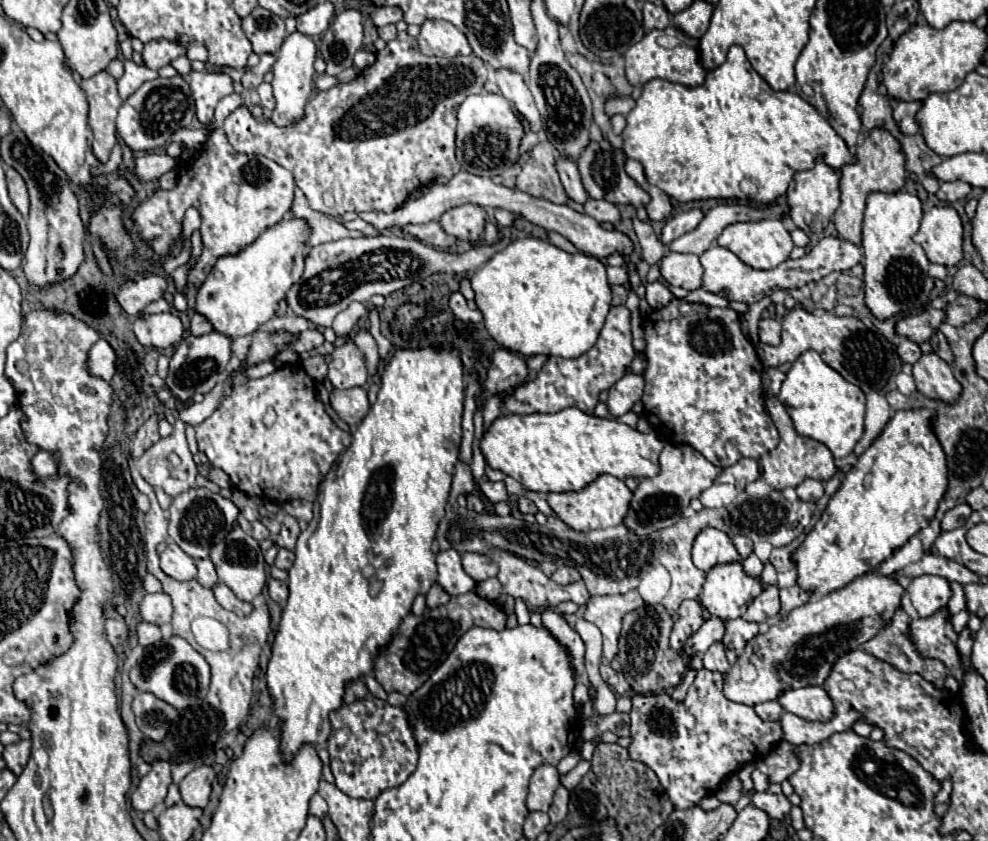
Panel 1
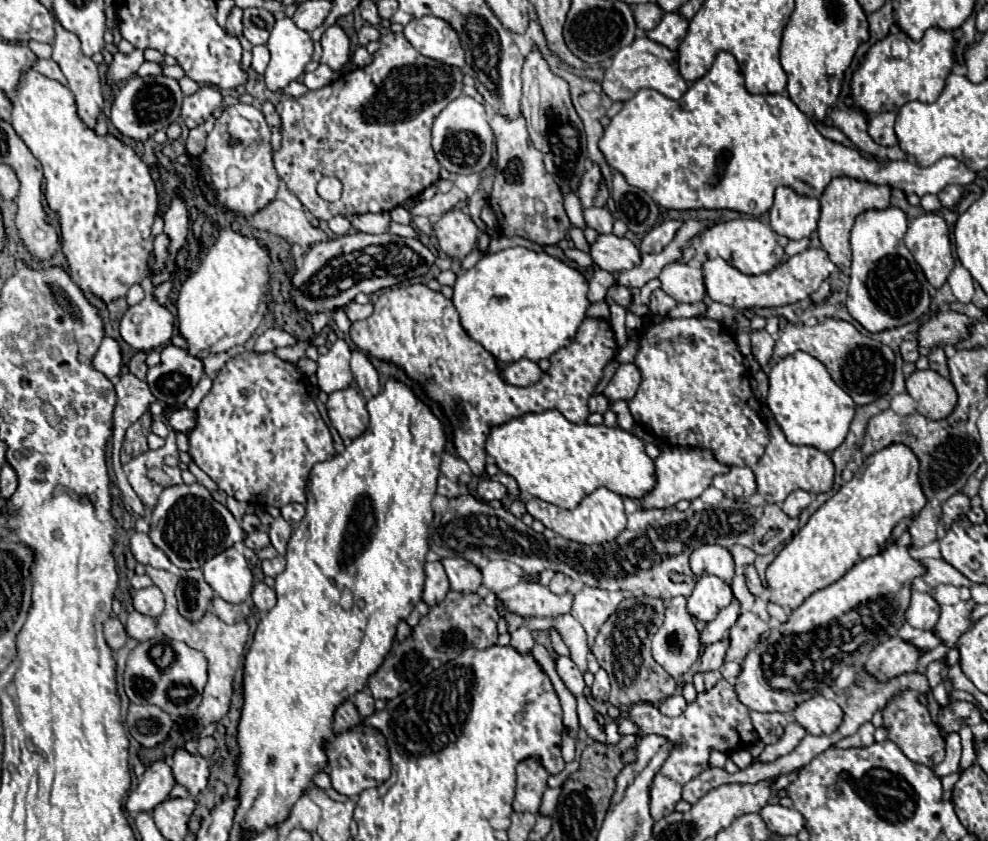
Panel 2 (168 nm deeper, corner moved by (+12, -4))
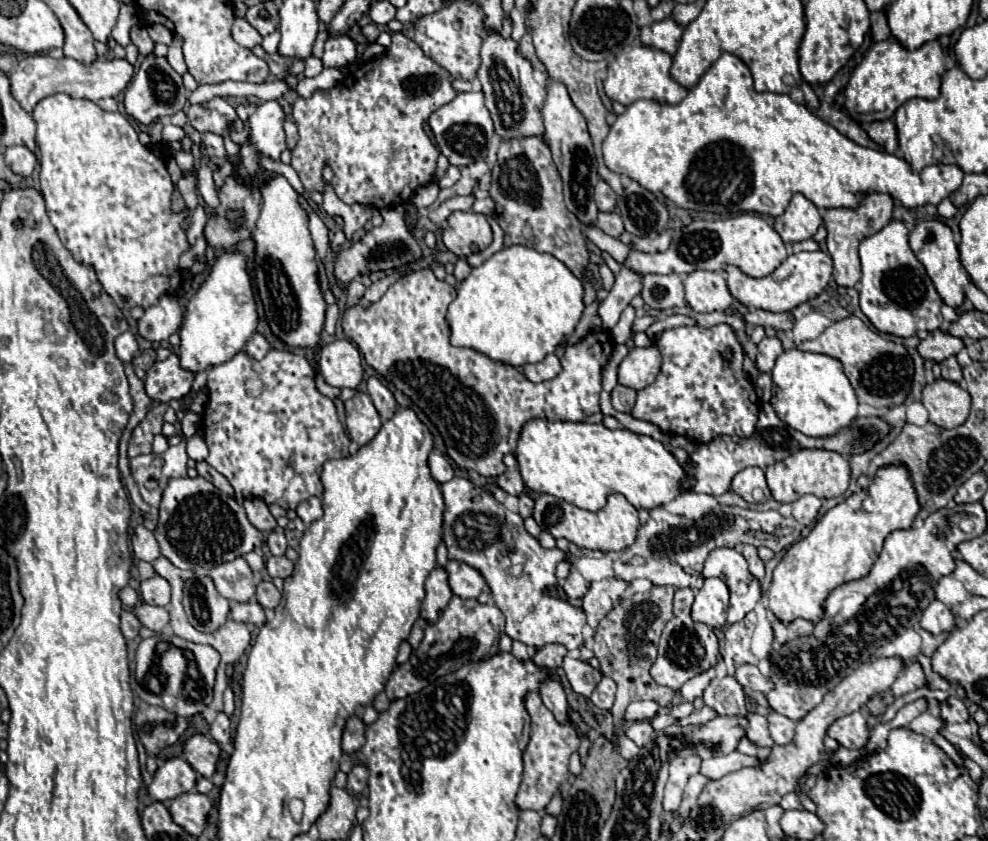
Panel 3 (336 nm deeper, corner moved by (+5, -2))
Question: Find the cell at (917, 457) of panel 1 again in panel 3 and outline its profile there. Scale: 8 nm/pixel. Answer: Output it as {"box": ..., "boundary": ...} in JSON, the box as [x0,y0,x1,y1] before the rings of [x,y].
{"box":[767,465,921,623],"boundary":[[[893,465],[879,469],[865,493],[853,493],[829,509],[805,539],[789,547],[773,571],[773,583],[767,591],[773,615],[781,623],[793,623],[797,617],[811,623],[821,621],[829,593],[847,581],[865,577],[883,547],[883,539],[895,529],[909,529],[919,509],[921,505],[917,503],[907,467]]]}

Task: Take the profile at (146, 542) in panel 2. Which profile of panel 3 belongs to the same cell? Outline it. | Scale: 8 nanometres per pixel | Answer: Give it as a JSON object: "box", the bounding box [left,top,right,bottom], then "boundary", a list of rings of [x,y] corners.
{"box":[131,525,161,561],"boundary":[[[137,525],[135,527],[135,533],[131,537],[131,543],[133,543],[133,555],[137,559],[143,559],[143,561],[155,561],[161,551],[159,551],[159,545],[155,541],[155,535],[145,529],[143,525]]]}

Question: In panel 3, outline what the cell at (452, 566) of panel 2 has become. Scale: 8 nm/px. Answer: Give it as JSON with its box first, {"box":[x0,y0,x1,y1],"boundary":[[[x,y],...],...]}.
{"box":[445,561,485,599],"boundary":[[[449,561],[445,571],[447,571],[447,581],[453,595],[461,599],[477,599],[485,587],[485,579],[481,579],[481,573],[469,567],[467,563]]]}

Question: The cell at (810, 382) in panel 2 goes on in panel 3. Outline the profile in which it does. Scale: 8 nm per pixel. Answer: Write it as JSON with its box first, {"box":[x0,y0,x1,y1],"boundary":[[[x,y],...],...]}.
{"box":[771,347,857,437],"boundary":[[[797,347],[783,351],[773,367],[771,405],[779,419],[809,437],[835,435],[857,417],[857,395],[843,373],[841,361],[829,355],[807,353]]]}

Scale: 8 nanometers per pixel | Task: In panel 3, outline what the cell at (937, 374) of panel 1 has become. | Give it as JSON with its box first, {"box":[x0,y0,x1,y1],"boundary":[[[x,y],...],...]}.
{"box":[923,379,971,429],"boundary":[[[937,379],[923,389],[923,405],[937,427],[953,429],[967,421],[971,395],[953,381]]]}

